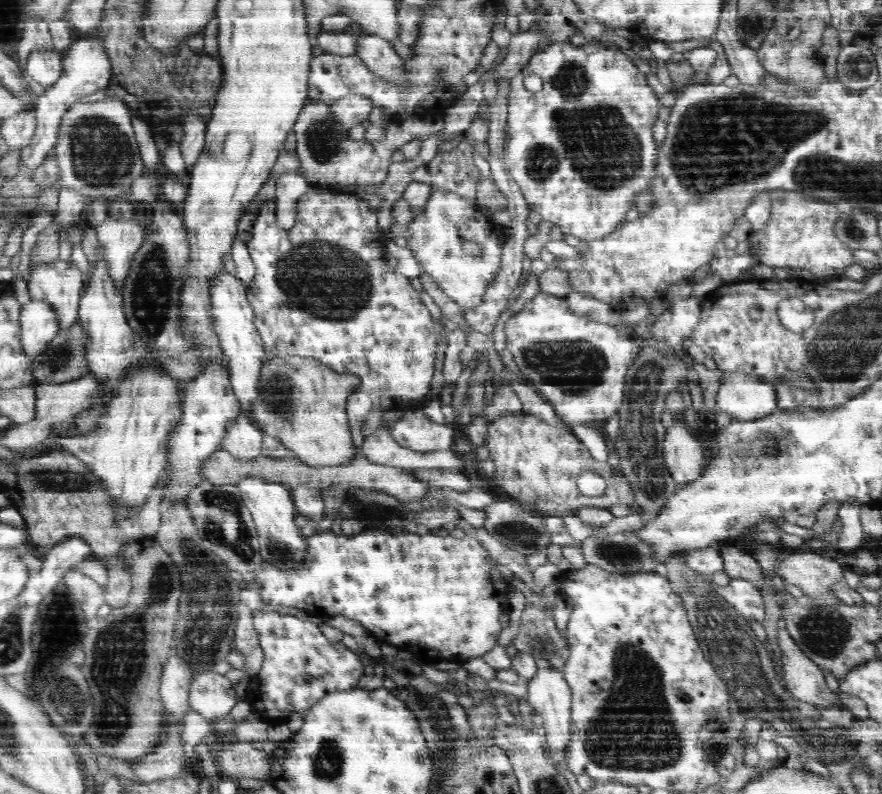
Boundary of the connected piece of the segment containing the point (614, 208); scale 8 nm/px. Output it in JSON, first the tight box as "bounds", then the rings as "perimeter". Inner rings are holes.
{"bounds":[503,41,661,242],"perimeter":[[[568,41],[558,42],[558,44],[551,44],[544,51],[536,53],[530,59],[530,64],[511,80],[511,88],[508,94],[508,120],[504,126],[504,150],[503,161],[506,171],[510,172],[512,179],[514,179],[529,207],[532,211],[538,212],[542,221],[550,221],[560,227],[564,234],[572,234],[579,240],[593,242],[600,240],[604,236],[608,236],[624,224],[626,220],[626,212],[634,208],[634,194],[642,192],[642,190],[650,190],[653,188],[653,181],[656,180],[656,154],[658,153],[658,146],[656,140],[652,136],[652,126],[658,118],[658,106],[661,101],[658,96],[654,94],[654,90],[648,86],[646,76],[640,72],[637,66],[632,64],[632,60],[628,60],[622,50],[617,48],[604,48],[604,46],[596,46],[587,42],[583,47],[573,46]],[[529,75],[536,75],[544,82],[540,92],[530,92],[524,87],[524,79]]]}

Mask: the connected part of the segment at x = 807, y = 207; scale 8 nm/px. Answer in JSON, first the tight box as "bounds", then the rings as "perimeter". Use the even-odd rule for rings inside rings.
{"bounds":[747,190,854,281],"perimeter":[[[772,190],[770,196],[772,208],[768,223],[750,232],[747,238],[748,253],[754,262],[775,268],[789,267],[811,281],[844,276],[845,268],[854,264],[854,257],[853,249],[844,245],[834,233],[834,224],[841,214],[836,205],[784,190]]]}

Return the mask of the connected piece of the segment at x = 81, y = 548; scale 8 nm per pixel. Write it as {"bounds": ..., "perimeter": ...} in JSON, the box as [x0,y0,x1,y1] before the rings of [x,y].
{"bounds":[17,538,92,606],"perimeter":[[[82,538],[66,539],[66,542],[56,544],[48,549],[48,556],[44,558],[40,572],[31,572],[28,582],[17,597],[18,603],[24,606],[38,606],[46,594],[60,592],[62,576],[74,568],[76,564],[92,556],[92,549]]]}

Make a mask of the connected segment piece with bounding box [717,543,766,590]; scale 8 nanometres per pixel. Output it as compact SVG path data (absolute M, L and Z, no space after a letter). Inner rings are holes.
M723 543L717 546L724 560L724 572L731 578L748 580L758 589L762 590L764 583L764 570L760 568L753 553L738 550L731 543Z

